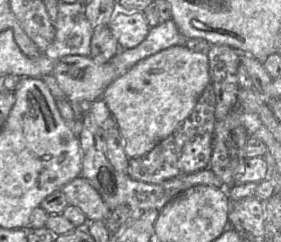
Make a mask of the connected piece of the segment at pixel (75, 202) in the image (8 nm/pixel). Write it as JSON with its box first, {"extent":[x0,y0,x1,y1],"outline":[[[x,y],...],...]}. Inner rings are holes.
{"extent":[61,176,111,221],"outline":[[[82,176],[64,185],[61,191],[65,194],[68,205],[79,208],[88,221],[105,221],[111,212],[100,194]]]}

